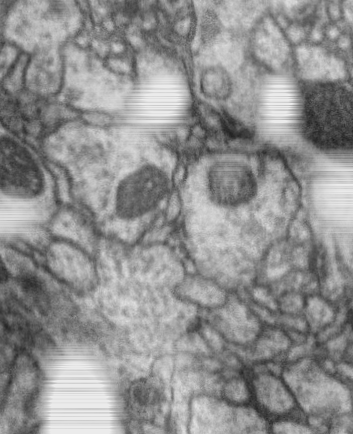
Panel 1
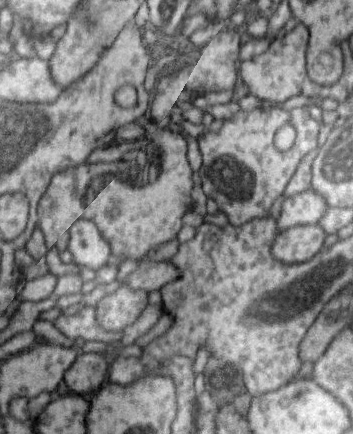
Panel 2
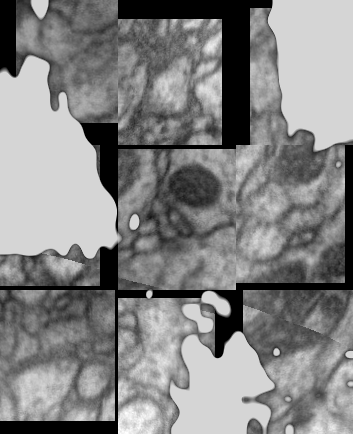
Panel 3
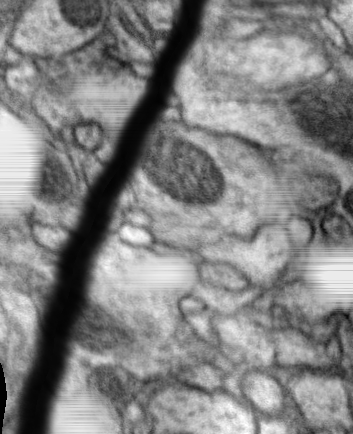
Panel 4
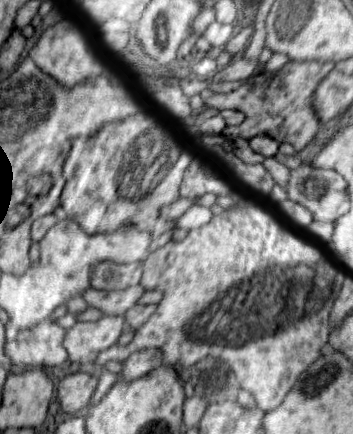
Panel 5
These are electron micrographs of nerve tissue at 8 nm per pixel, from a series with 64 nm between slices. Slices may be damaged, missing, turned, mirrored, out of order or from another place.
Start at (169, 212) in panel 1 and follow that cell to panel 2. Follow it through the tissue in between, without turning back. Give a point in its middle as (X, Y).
(194, 155)

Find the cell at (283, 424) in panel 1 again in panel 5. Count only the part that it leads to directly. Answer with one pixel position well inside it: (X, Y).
(71, 433)

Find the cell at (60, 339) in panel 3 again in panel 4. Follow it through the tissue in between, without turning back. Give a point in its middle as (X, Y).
(295, 349)

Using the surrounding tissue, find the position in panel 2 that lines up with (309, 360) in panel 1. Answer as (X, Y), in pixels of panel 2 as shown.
(50, 335)

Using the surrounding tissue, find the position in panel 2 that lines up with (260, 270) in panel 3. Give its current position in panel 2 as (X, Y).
(298, 268)

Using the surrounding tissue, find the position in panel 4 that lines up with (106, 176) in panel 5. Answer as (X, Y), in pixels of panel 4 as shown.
(233, 181)

